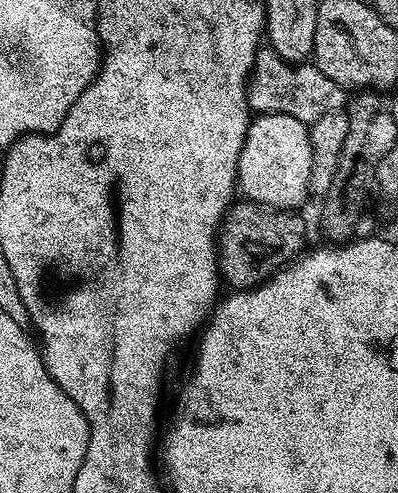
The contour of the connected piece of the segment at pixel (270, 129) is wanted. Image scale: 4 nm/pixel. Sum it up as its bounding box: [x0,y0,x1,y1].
[237,114,313,209]

